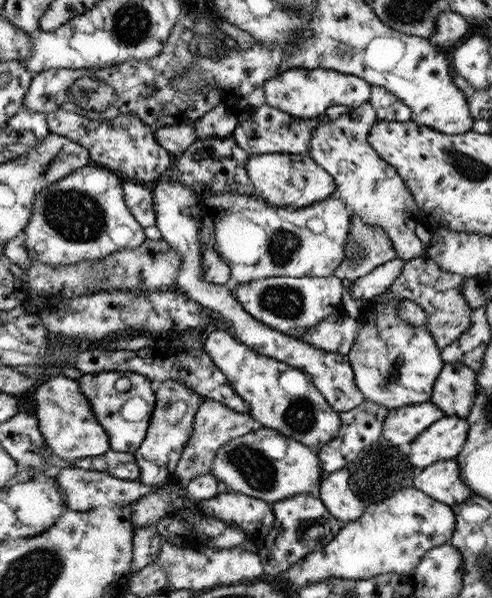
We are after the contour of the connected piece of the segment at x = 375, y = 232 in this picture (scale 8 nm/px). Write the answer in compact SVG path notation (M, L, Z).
M351 214L350 237L344 250L344 261L336 266L332 275L352 282L390 259L397 259L397 255L391 242L386 239L384 230L380 227L364 227Z

